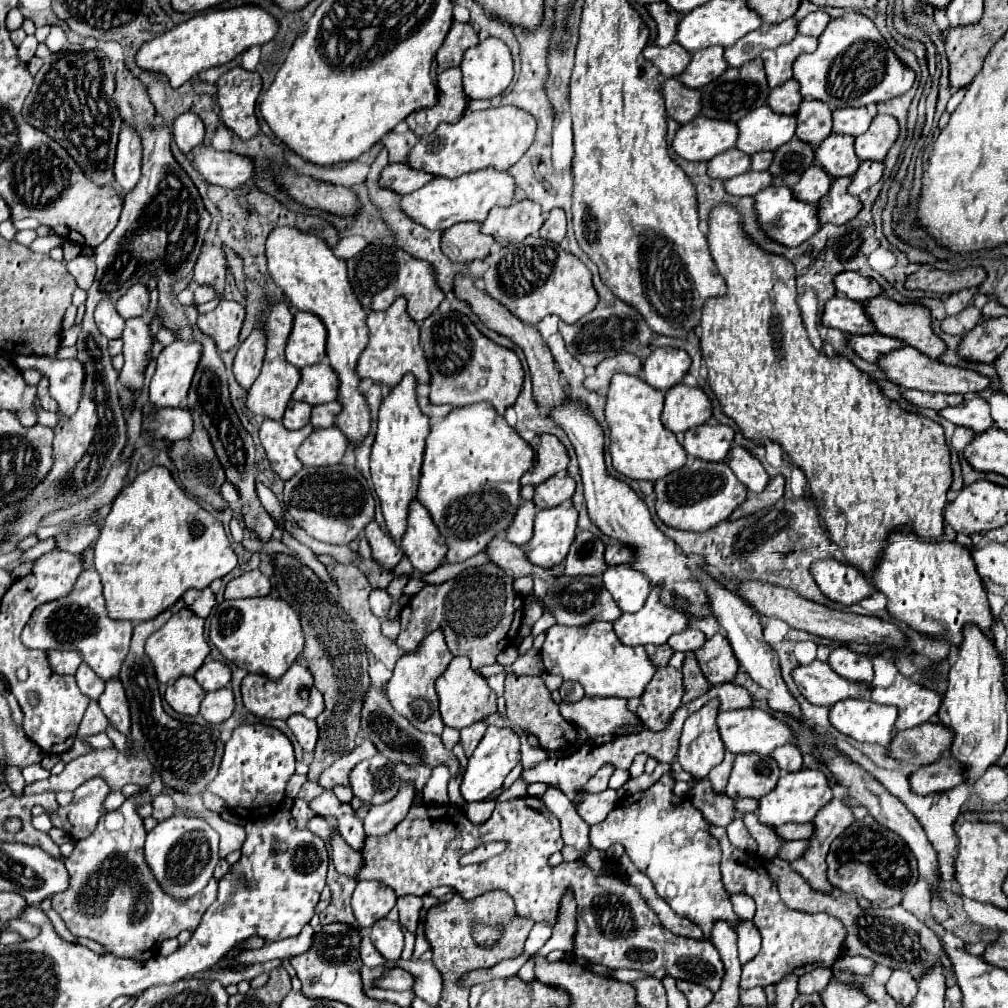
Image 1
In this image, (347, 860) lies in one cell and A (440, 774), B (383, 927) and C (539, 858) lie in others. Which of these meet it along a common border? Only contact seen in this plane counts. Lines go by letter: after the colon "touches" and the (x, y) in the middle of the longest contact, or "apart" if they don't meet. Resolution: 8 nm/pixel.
A: apart
B: apart
C: touches (361, 865)

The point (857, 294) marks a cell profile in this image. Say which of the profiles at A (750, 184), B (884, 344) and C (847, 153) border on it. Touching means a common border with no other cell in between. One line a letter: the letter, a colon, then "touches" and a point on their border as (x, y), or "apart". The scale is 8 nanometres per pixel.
A: apart
B: apart
C: apart

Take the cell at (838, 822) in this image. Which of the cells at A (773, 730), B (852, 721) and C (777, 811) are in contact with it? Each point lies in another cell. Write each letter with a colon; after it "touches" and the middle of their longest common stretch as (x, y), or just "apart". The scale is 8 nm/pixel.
A: apart
B: apart
C: touches (820, 808)

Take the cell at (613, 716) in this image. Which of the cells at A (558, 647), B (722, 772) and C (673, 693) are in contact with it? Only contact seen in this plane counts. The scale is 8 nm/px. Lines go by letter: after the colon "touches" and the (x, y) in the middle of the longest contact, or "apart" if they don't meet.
A: touches (606, 696)
B: apart
C: touches (638, 717)

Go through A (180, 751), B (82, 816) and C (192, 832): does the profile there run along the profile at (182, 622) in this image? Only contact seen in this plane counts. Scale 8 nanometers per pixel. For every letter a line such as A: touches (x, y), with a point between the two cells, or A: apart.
A: touches (147, 653)
B: apart
C: apart

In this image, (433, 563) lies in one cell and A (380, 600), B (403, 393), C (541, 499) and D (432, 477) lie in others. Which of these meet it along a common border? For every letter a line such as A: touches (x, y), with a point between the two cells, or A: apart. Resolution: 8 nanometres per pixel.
A: apart
B: touches (407, 520)
C: apart
D: touches (435, 526)

